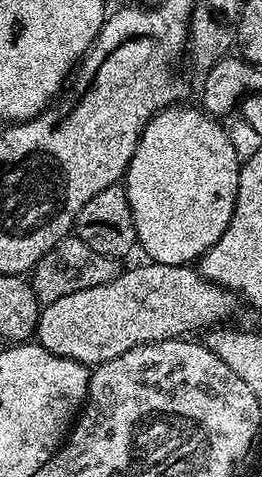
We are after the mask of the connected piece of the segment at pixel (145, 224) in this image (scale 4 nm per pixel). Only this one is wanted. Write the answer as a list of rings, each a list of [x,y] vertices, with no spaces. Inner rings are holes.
[[[170,107],[162,109],[149,120],[145,130],[141,132],[141,142],[135,147],[135,155],[127,167],[123,178],[123,184],[127,191],[127,199],[131,203],[131,215],[135,219],[135,231],[137,232],[137,244],[143,250],[150,262],[158,265],[189,265],[196,262],[206,253],[213,244],[227,231],[227,223],[231,223],[231,215],[237,198],[237,175],[241,171],[242,162],[239,160],[235,147],[231,147],[231,139],[226,126],[220,120],[214,119],[200,108],[181,109],[185,107]]]

